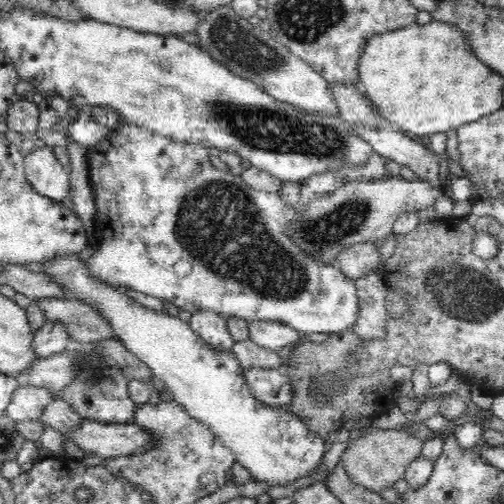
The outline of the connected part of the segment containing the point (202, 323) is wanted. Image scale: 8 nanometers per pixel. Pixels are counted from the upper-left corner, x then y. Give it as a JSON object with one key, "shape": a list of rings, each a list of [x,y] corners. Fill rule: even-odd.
{"shape":[[[202,311],[192,315],[191,329],[206,343],[220,351],[230,351],[235,340],[232,338],[224,317],[212,312]]]}

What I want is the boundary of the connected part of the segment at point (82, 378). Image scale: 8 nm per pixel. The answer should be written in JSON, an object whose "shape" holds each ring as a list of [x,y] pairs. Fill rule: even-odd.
{"shape":[[[78,352],[78,364],[74,378],[62,388],[59,398],[70,404],[83,419],[100,423],[125,424],[132,421],[137,402],[129,395],[130,377],[121,364],[114,359],[96,355],[96,353]]]}

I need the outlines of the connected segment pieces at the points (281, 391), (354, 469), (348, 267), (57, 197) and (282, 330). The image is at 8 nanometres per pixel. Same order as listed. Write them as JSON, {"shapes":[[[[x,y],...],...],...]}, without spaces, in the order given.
{"shapes":[[[[246,368],[241,370],[250,392],[254,395],[256,400],[269,404],[277,411],[285,409],[285,405],[290,402],[290,390],[292,390],[292,384],[290,384],[290,377],[286,377],[284,373],[280,373],[278,368],[266,369],[266,368]]],[[[375,429],[364,438],[350,442],[341,460],[350,480],[379,493],[405,478],[408,465],[421,457],[423,443],[416,436],[409,436],[399,430]]],[[[358,243],[352,246],[344,246],[336,261],[338,268],[347,278],[356,280],[366,276],[370,271],[374,271],[380,264],[379,244]]],[[[50,147],[36,150],[34,153],[25,155],[25,176],[28,183],[35,189],[37,194],[58,204],[67,203],[71,193],[70,174],[54,156]]],[[[255,320],[250,321],[248,326],[249,339],[258,346],[270,350],[277,351],[279,348],[298,343],[305,338],[301,332],[280,322]]]]}

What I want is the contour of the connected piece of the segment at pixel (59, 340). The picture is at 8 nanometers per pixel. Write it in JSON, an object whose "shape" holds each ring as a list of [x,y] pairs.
{"shape":[[[44,323],[33,333],[32,351],[34,358],[48,358],[60,354],[68,344],[66,327],[60,323]]]}

